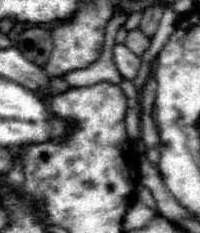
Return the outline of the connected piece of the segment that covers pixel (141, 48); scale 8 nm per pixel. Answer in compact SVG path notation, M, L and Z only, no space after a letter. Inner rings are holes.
M137 28L137 30L131 30L129 36L127 36L127 40L125 40L125 46L127 46L129 50L133 50L133 54L137 54L139 58L147 52L149 44L151 44L151 40L149 40L139 28Z

